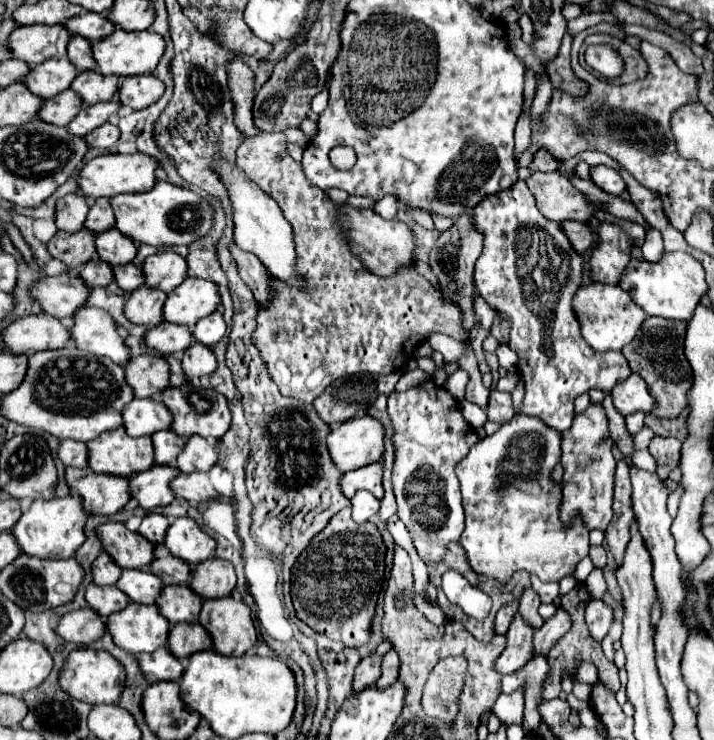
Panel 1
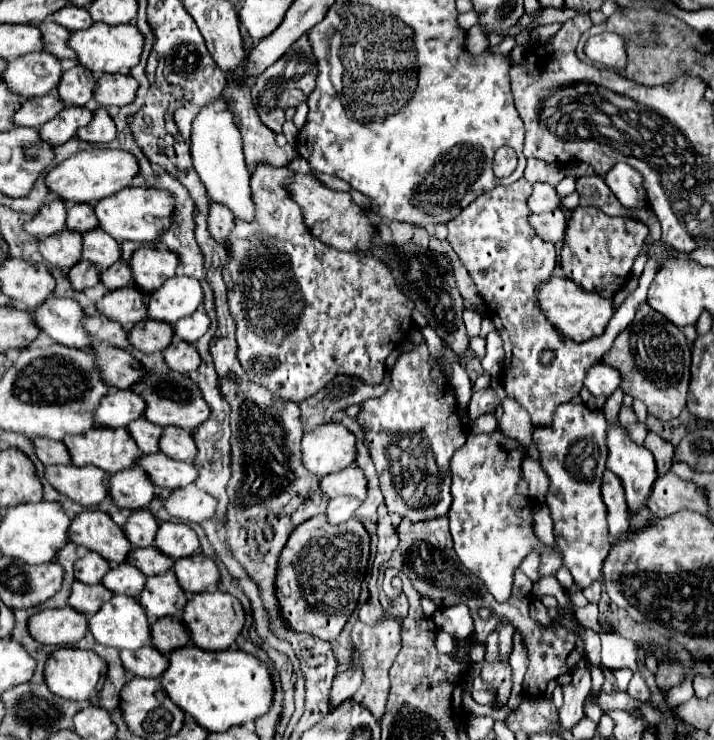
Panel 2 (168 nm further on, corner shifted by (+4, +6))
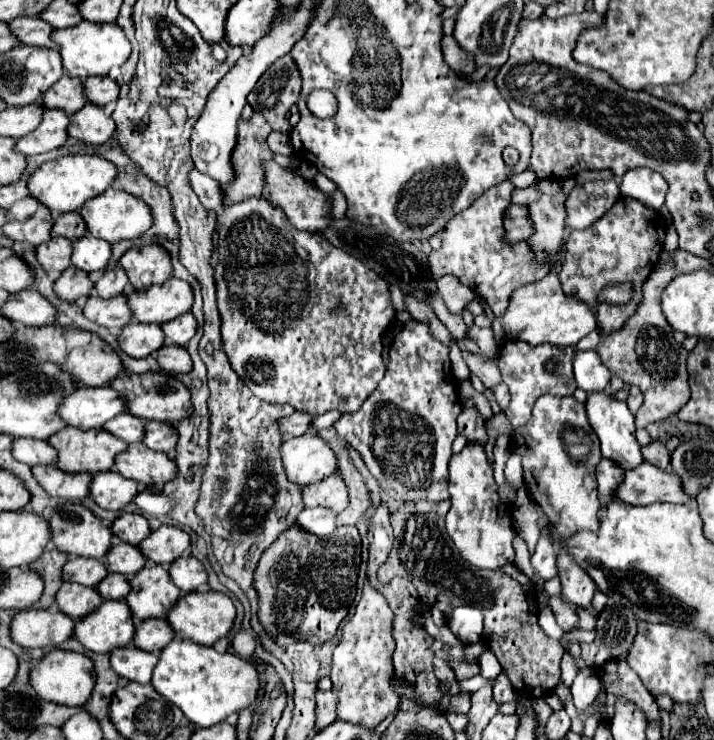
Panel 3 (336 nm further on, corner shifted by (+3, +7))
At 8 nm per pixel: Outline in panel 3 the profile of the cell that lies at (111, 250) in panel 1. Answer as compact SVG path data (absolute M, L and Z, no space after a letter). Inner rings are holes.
M91 234L73 242L73 266L85 272L105 270L111 258L111 244L93 238Z

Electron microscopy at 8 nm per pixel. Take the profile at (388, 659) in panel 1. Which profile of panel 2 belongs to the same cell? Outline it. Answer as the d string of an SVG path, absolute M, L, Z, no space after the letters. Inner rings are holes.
M382 617L378 619L374 625L366 625L362 621L356 621L356 625L352 627L352 667L362 669L364 673L364 681L360 685L360 689L352 695L352 699L360 705L364 705L376 719L382 719L384 709L386 709L386 699L388 699L388 691L390 691L390 679L388 679L388 671L400 651L400 631L402 625L396 617Z

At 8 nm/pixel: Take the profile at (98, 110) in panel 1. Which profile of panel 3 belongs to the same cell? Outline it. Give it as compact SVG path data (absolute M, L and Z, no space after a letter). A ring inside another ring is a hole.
M45 110L43 122L31 134L19 138L15 150L25 156L31 156L61 148L67 138L67 126L69 126L69 116L65 110Z

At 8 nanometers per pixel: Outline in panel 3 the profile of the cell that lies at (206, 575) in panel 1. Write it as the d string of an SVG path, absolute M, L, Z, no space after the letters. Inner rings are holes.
M181 556L177 558L169 568L171 580L177 584L181 594L195 592L201 584L207 582L207 572L203 564L193 556Z

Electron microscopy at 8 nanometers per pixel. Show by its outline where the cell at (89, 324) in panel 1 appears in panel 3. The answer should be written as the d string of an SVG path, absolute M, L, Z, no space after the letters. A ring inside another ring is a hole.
M33 288L11 294L3 304L1 314L5 314L9 320L13 318L13 322L21 326L53 326L59 318L55 306Z

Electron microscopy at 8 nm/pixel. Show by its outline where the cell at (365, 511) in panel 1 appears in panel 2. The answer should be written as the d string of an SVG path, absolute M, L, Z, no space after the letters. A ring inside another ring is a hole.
M336 497L328 503L326 507L326 517L328 517L328 523L330 525L338 525L338 523L344 523L348 521L354 511L360 507L362 501L358 499L352 499L352 497Z

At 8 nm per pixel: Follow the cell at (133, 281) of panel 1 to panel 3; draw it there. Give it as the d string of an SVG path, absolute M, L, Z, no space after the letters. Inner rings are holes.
M117 266L117 268L111 268L111 270L103 272L103 276L95 284L95 290L101 298L113 298L113 296L123 292L127 282L129 280L127 280L125 270L121 270L121 266Z

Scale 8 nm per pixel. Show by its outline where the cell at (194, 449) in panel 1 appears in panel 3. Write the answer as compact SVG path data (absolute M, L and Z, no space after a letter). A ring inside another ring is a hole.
M145 422L143 444L151 450L173 454L177 448L177 430L167 422Z

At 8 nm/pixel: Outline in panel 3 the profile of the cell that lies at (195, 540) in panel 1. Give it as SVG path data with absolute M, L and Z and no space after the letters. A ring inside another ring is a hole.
M167 524L155 528L139 544L145 558L155 564L171 564L175 558L183 556L189 550L189 546L191 546L191 536L185 530Z

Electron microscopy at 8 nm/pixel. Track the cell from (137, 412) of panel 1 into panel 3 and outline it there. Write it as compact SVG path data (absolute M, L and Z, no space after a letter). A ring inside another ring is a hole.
M83 386L77 392L65 396L59 408L61 418L69 426L81 430L103 428L105 422L113 420L121 412L127 412L127 400L125 396L117 394L117 390L113 390L111 386Z

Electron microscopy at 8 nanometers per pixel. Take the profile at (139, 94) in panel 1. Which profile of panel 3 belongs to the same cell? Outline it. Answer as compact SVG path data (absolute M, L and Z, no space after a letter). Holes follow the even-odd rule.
M109 76L87 78L83 82L83 86L85 86L85 94L87 94L89 102L93 102L97 106L105 106L105 104L117 100L117 96L119 96L119 84L115 80L111 80Z

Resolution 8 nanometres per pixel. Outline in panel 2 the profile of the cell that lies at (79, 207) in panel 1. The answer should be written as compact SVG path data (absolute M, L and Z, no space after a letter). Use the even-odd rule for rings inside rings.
M54 199L50 205L42 207L34 219L30 219L24 225L24 231L34 235L36 239L44 239L54 235L56 231L64 229L64 215L66 215L66 205L60 203L60 199Z

